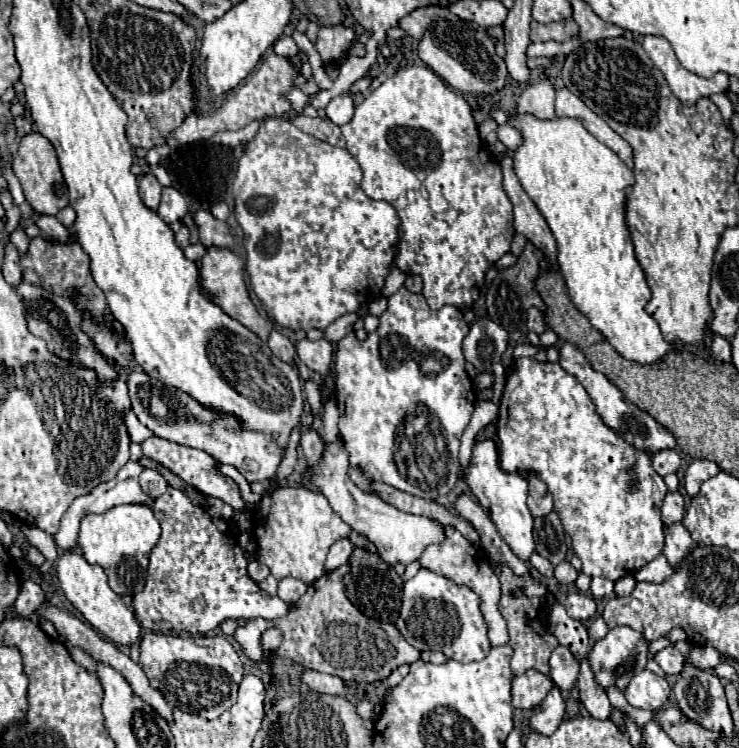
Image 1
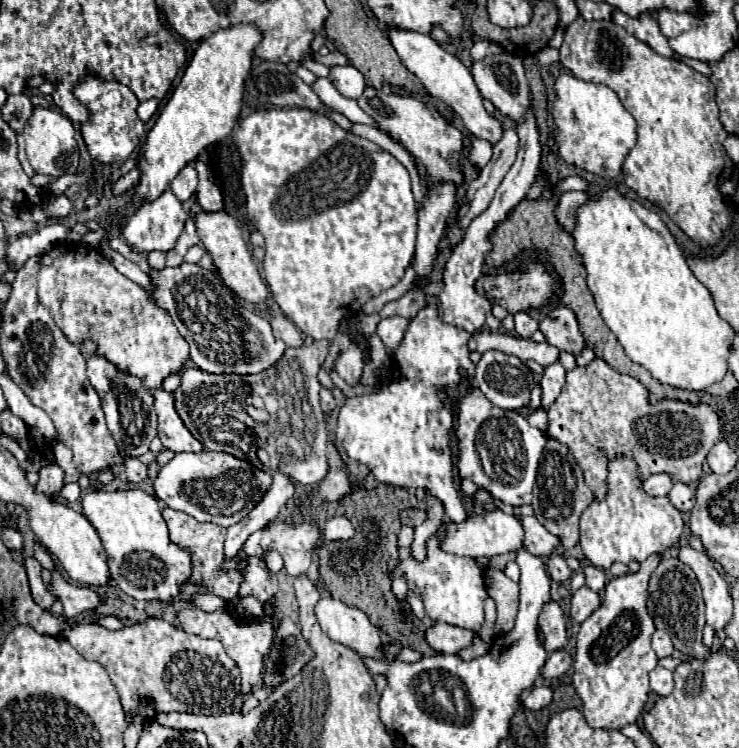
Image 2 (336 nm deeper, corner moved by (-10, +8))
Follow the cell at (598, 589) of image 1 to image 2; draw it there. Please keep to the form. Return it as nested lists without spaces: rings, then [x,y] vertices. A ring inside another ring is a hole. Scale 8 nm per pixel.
[[[585,566],[583,568],[583,574],[585,574],[585,586],[599,592],[603,590],[605,586],[605,572],[601,568],[595,568],[595,566]]]

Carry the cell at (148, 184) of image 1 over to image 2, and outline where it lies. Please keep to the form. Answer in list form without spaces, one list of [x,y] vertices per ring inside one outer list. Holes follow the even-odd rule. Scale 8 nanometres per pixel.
[[[165,190],[157,200],[143,204],[123,226],[121,226],[121,238],[125,240],[125,244],[129,244],[133,250],[139,252],[153,252],[153,250],[161,250],[161,252],[169,252],[177,238],[181,236],[185,222],[187,222],[189,214],[183,210],[183,204],[177,200],[177,196],[171,190]]]

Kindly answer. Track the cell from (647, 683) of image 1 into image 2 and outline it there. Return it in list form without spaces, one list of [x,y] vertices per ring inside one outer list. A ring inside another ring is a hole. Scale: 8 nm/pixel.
[[[661,666],[651,672],[651,690],[659,696],[669,696],[673,690],[673,674]]]

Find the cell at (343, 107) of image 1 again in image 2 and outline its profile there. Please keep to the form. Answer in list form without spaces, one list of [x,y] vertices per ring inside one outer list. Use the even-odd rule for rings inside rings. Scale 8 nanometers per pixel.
[[[347,64],[347,66],[333,66],[331,74],[329,74],[329,80],[333,82],[333,86],[345,98],[357,100],[363,94],[363,90],[365,90],[363,74],[355,66],[351,66],[351,64]]]

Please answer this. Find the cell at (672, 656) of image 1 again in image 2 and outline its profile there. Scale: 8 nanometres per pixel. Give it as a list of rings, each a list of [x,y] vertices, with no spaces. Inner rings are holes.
[[[657,630],[653,634],[653,650],[659,658],[663,656],[671,656],[673,654],[673,644],[671,644],[671,638],[667,636],[665,630]]]

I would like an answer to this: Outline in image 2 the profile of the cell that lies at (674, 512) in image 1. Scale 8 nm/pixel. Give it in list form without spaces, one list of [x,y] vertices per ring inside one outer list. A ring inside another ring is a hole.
[[[655,554],[641,562],[641,570],[635,574],[617,576],[609,582],[605,588],[605,598],[583,624],[577,634],[577,652],[575,652],[575,666],[573,666],[573,686],[583,702],[583,714],[591,728],[609,728],[609,730],[621,730],[627,724],[635,724],[641,716],[645,702],[649,700],[649,672],[657,666],[657,656],[651,648],[651,636],[655,632],[655,624],[651,616],[647,614],[645,602],[647,602],[647,584],[649,576],[655,570],[655,564],[659,564],[661,554]]]

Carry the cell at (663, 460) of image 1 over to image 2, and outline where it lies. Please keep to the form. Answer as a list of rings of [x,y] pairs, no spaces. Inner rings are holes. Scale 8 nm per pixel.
[[[655,474],[643,482],[643,492],[651,498],[659,498],[659,496],[667,496],[671,486],[673,486],[673,482],[667,474]]]

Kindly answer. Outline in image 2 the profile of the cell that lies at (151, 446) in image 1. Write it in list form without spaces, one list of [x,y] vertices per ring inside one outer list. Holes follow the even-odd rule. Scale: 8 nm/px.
[[[157,388],[153,392],[153,398],[155,398],[155,412],[159,416],[157,430],[163,446],[171,452],[201,452],[203,450],[201,442],[193,438],[193,434],[185,428],[183,420],[177,418],[173,392]]]

